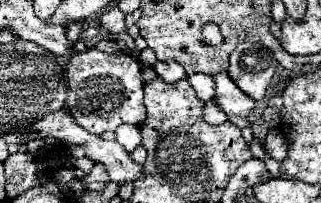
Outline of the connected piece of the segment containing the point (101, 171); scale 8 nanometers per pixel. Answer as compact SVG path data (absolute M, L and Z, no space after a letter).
M95 163L93 169L91 169L91 173L85 175L85 177L80 180L83 185L91 183L91 181L103 181L103 183L107 181L107 171L105 171L103 163Z

